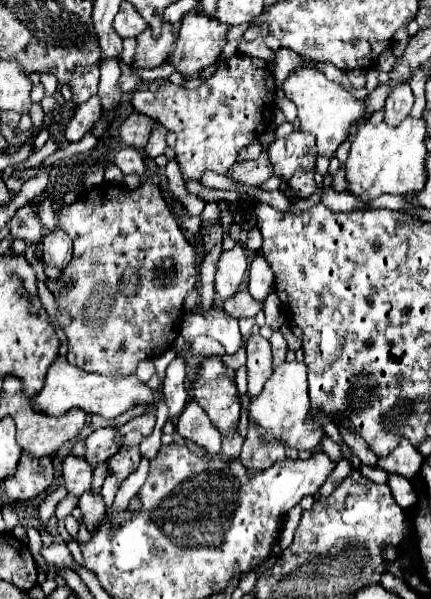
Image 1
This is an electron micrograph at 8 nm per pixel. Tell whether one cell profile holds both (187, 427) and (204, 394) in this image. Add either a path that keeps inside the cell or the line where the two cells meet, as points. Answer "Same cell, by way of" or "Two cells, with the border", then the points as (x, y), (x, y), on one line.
Two cells, with the border (190, 399), (194, 399), (208, 413), (209, 419), (212, 420), (214, 426), (216, 426), (216, 428), (221, 432), (221, 435)

